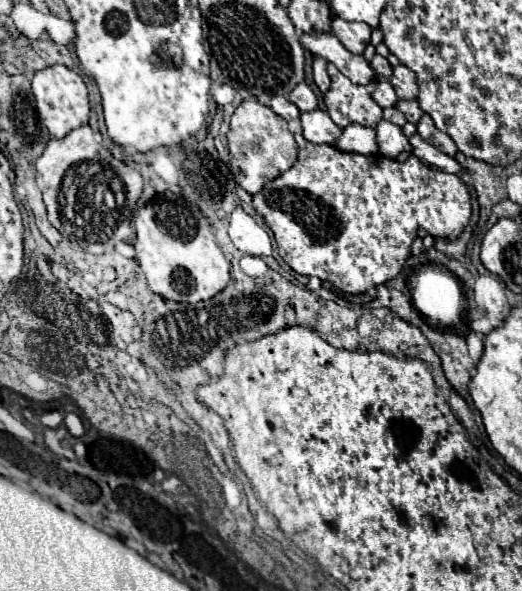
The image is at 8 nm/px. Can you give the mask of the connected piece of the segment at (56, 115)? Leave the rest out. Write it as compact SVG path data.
M48 66L44 70L38 70L32 80L32 94L36 100L40 125L48 128L50 136L64 138L70 130L88 122L88 114L90 114L88 90L78 72L66 66Z

